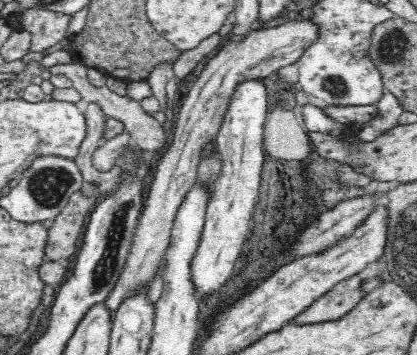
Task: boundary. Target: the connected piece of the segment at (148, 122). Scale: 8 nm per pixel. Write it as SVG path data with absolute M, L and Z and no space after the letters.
M79 62L55 65L49 69L52 74L64 74L70 77L73 87L79 92L81 99L98 105L106 118L120 120L120 123L124 124L125 133L130 135L131 142L140 146L142 150L150 152L151 154L157 154L166 146L168 136L166 136L164 126L142 107L141 101L134 100L134 98L127 93L124 94L124 96L120 96L120 94L110 91L106 85L101 87L92 85L87 80L87 67Z

